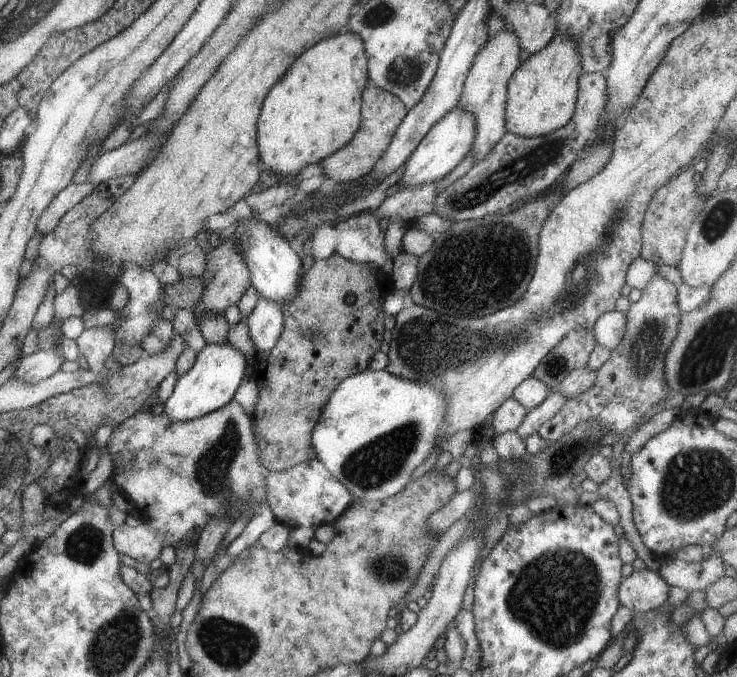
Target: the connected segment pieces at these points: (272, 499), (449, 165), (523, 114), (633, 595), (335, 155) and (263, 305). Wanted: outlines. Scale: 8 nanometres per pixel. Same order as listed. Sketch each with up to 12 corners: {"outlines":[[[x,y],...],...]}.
{"outlines":[[[320,459],[270,472],[276,521],[334,524],[354,498]],[[460,105],[407,158],[403,184],[444,178],[471,150],[474,115]],[[556,34],[508,83],[507,132],[541,137],[568,124],[580,68]],[[646,568],[623,578],[618,600],[632,612],[668,603],[670,586]],[[369,83],[360,128],[321,160],[340,185],[368,174],[407,112],[402,100]],[[260,297],[245,322],[258,353],[282,334],[283,306]]]}

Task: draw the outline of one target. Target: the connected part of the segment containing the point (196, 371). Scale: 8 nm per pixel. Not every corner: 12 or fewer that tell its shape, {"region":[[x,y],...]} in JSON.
{"region":[[207,343],[162,406],[169,422],[222,408],[244,383],[246,357]]}

